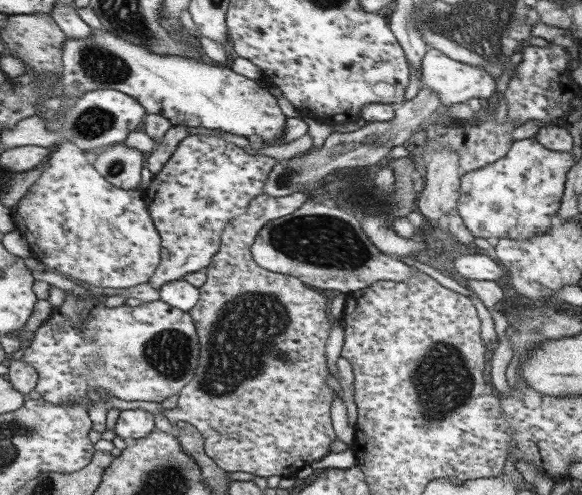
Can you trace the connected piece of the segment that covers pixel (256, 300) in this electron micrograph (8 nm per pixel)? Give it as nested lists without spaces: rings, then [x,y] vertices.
[[[261,192],[248,204],[247,211],[223,225],[219,249],[204,268],[206,279],[198,288],[199,299],[188,310],[196,326],[199,355],[193,378],[177,394],[177,405],[173,409],[164,409],[160,403],[123,401],[106,394],[106,401],[99,399],[89,409],[94,431],[101,434],[105,431],[105,414],[111,408],[161,413],[170,424],[179,420],[192,425],[201,436],[204,453],[224,472],[245,472],[261,478],[294,476],[301,467],[314,464],[329,452],[335,434],[329,420],[333,392],[325,384],[327,364],[323,346],[329,340],[325,298],[303,286],[303,281],[297,277],[261,268],[252,260],[251,252],[253,239],[265,223],[297,211],[306,200],[305,192],[278,197]]]

